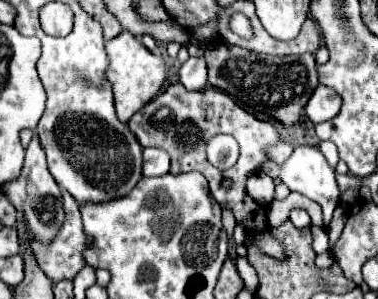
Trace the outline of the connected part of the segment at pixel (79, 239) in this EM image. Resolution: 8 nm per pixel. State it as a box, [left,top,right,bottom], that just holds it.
[33,191,89,281]

